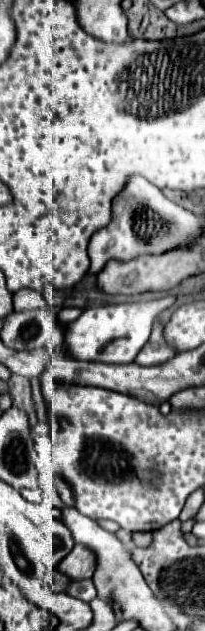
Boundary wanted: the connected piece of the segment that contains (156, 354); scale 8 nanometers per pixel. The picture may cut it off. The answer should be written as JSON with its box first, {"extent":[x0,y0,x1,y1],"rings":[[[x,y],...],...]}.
{"extent":[135,318,177,366],"rings":[[[155,318],[153,334],[151,334],[147,346],[143,346],[141,352],[135,356],[135,362],[139,366],[155,366],[155,364],[163,364],[163,362],[171,360],[175,354],[177,354],[175,348],[165,340],[163,322],[159,318]]]}

